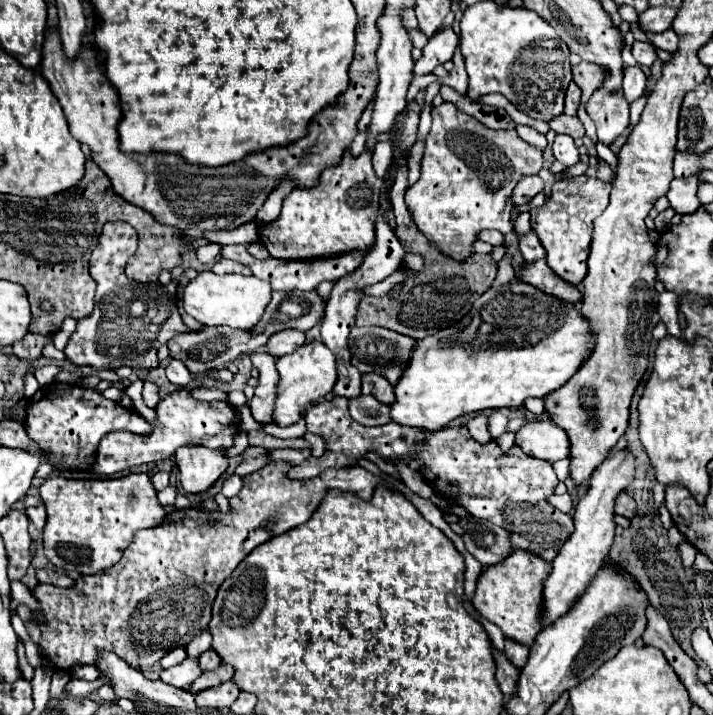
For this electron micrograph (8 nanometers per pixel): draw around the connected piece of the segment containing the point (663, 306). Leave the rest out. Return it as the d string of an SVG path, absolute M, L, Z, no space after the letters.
M663 292L659 298L659 316L667 326L667 332L675 338L683 338L681 326L677 322L677 312L679 312L679 296L673 292Z

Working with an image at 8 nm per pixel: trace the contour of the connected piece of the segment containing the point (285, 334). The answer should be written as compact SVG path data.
M289 328L289 330L273 334L267 342L267 348L273 356L285 356L285 354L291 354L293 350L297 350L303 344L305 344L305 332Z

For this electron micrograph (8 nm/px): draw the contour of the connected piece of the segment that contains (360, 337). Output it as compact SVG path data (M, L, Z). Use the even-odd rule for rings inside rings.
M369 326L369 328L353 328L349 334L349 350L351 350L351 364L361 374L381 374L391 386L395 386L397 378L401 378L401 370L405 370L405 362L409 354L413 354L415 340L403 334L397 334L387 328Z

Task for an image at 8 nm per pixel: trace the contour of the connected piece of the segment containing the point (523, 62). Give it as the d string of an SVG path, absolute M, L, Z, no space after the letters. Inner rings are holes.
M479 2L469 6L459 20L461 40L459 48L465 60L465 70L469 74L467 98L473 100L473 94L565 94L571 82L571 64L569 48L561 44L557 32L535 12L525 8L509 8L495 2Z

